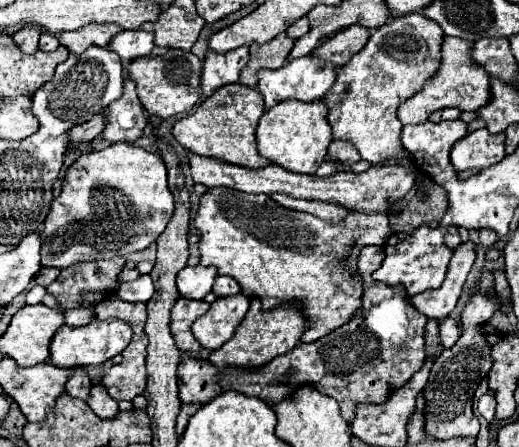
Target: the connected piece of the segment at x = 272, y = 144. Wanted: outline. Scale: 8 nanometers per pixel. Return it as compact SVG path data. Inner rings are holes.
M293 98L281 100L277 106L267 110L257 126L257 150L273 164L299 174L315 174L327 156L327 146L333 140L331 126L327 120L327 106L323 100L297 102Z

